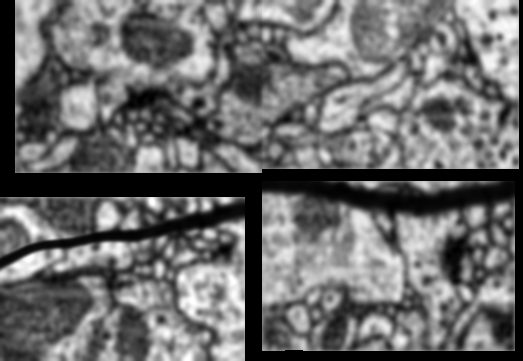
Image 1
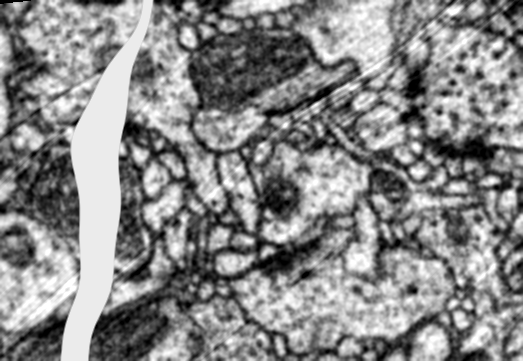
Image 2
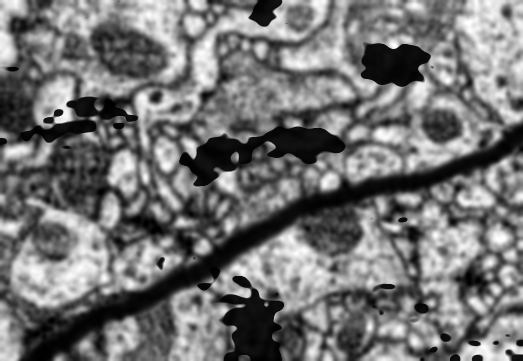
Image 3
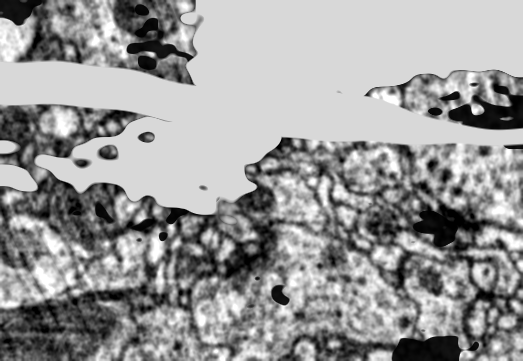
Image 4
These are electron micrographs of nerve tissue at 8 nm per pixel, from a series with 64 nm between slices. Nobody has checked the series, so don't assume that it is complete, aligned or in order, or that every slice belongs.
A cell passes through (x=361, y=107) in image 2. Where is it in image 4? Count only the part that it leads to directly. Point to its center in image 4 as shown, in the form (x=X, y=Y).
(x=389, y=94)

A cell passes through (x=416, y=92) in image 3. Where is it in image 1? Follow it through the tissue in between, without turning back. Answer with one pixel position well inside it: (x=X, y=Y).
(x=434, y=66)

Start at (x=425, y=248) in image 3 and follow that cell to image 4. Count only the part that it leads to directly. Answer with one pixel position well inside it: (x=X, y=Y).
(x=442, y=291)

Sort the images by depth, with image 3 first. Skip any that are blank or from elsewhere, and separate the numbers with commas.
3, 1, 4, 2

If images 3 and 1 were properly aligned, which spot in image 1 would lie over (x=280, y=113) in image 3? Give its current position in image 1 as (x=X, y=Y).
(x=281, y=100)

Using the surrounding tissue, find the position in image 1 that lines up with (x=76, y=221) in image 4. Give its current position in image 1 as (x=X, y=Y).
(x=65, y=215)

